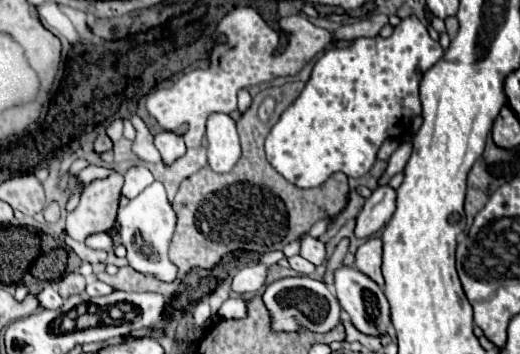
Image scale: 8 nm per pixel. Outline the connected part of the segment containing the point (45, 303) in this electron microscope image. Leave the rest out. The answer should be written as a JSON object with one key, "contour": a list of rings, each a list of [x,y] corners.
{"contour":[[[55,281],[41,282],[41,291],[35,293],[39,307],[43,309],[59,309],[63,305],[63,299],[57,293]]]}

